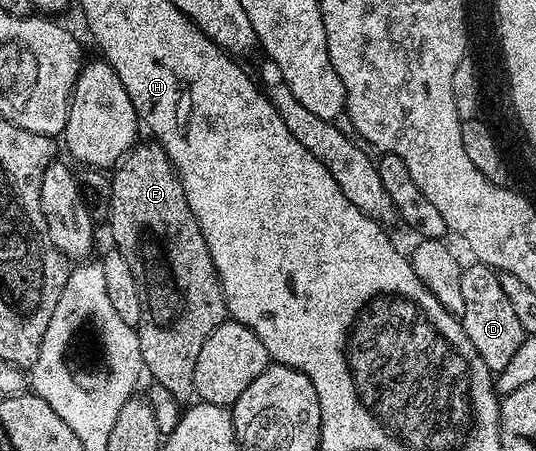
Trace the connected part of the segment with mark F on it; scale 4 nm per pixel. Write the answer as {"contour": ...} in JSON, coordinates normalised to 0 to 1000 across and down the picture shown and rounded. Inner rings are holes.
{"contour":[[[256,315],[207,381],[209,443],[198,501],[209,510],[207,545],[235,570],[235,588],[243,588],[265,659],[265,703],[252,738],[261,752],[269,823],[284,829],[282,838],[302,854],[302,863],[317,863],[328,885],[351,889],[362,876],[358,856],[369,780],[384,765],[384,747],[422,712],[425,687],[384,525],[377,525],[377,508],[369,508],[369,490],[362,490],[362,472],[354,472],[332,384],[297,317],[274,315]]]}

